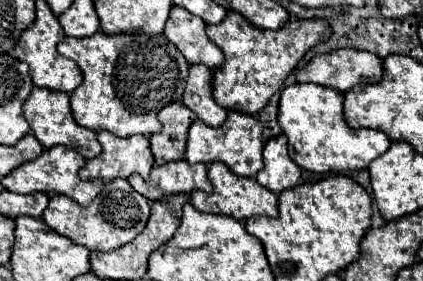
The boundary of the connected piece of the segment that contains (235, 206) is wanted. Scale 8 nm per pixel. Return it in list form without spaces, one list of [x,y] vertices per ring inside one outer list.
[[[215,161],[209,165],[209,179],[213,183],[213,193],[203,193],[203,191],[191,191],[189,193],[189,203],[201,211],[201,213],[221,213],[229,215],[237,221],[243,221],[253,215],[267,215],[267,217],[277,217],[277,195],[267,191],[263,185],[259,185],[253,177],[239,177],[231,173],[231,169],[225,167],[225,163]]]

